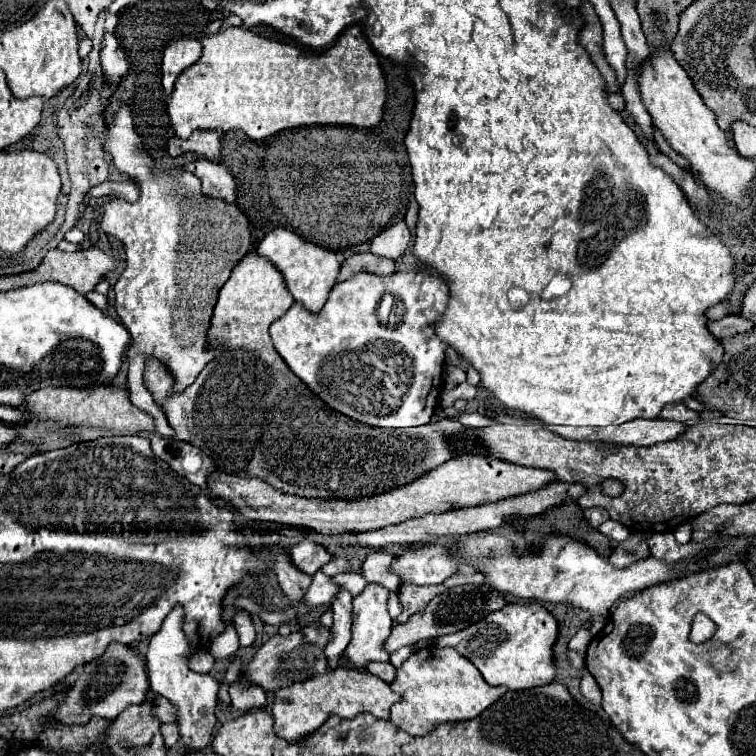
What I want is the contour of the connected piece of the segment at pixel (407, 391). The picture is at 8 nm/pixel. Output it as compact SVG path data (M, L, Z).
M396 271L394 275L358 273L336 283L326 305L316 315L294 301L290 311L270 325L270 337L292 373L332 409L372 427L416 427L430 421L432 407L436 405L434 397L442 389L440 373L446 343L434 335L434 323L446 309L446 303L448 287L444 281L440 285L440 277L430 271Z

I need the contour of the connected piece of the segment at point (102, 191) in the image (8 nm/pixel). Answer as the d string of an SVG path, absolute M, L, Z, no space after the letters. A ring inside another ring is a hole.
M126 179L126 181L108 181L108 183L102 183L102 185L94 187L90 191L90 195L86 197L86 203L88 203L90 197L100 197L100 195L116 195L120 199L126 199L126 201L134 203L140 197L140 187L132 179Z

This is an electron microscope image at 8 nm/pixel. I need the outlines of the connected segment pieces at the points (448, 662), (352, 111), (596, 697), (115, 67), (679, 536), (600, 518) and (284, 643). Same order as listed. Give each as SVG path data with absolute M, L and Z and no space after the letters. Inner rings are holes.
M434 645L420 649L406 659L396 669L396 679L390 687L402 695L402 701L392 705L390 721L410 735L426 735L434 725L444 721L466 721L478 717L508 691L506 687L486 685L482 673L458 651Z
M360 25L344 29L330 47L322 49L272 41L244 27L228 27L216 35L204 37L202 45L202 57L178 77L174 93L168 101L170 123L174 133L182 139L190 137L194 129L240 129L250 139L260 141L278 131L302 125L376 127L382 121L382 111L386 105L386 77L378 55L366 41Z
M586 668L582 672L583 676L580 682L582 695L592 704L601 707L602 693L598 684Z
M102 53L102 69L106 71L106 79L110 81L110 85L120 83L120 79L128 73L128 67L122 61L124 55L120 53Z
M686 521L674 529L674 537L678 543L688 543L692 537L692 521Z
M590 507L586 509L586 521L590 523L590 527L598 529L604 521L608 521L608 513L602 507Z
M318 623L302 627L300 631L294 631L288 637L274 635L272 639L268 639L258 649L254 659L246 665L244 675L246 675L246 679L250 683L260 685L262 689L278 691L280 687L288 687L292 683L304 681L304 679L308 679L312 675L326 673L328 671L328 659L326 659L324 649L326 649L326 645L330 641L330 635L332 635L332 631L322 627L322 625L318 625Z

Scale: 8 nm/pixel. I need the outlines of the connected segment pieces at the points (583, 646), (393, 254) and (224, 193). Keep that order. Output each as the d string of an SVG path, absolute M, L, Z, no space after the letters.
M581 628L570 640L568 648L579 653L585 653L591 639L589 629Z
M400 219L372 239L370 251L380 257L398 259L408 249L408 243L410 243L410 229L408 229L406 221Z
M194 159L194 161L188 161L182 169L194 173L202 181L204 195L234 203L236 183L224 165L210 163L208 159Z

